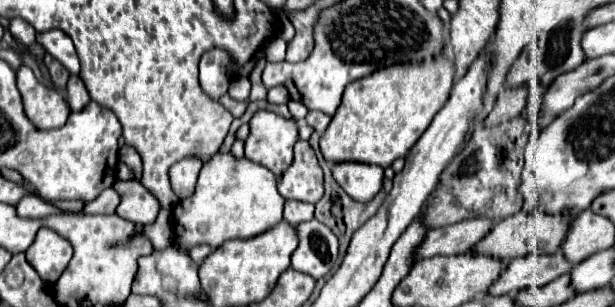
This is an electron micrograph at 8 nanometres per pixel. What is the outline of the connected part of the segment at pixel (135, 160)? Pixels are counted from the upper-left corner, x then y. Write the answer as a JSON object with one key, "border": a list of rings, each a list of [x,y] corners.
{"border":[[[122,146],[122,148],[120,148],[120,158],[134,170],[136,178],[140,178],[140,164],[142,164],[140,154],[138,154],[132,146]]]}

